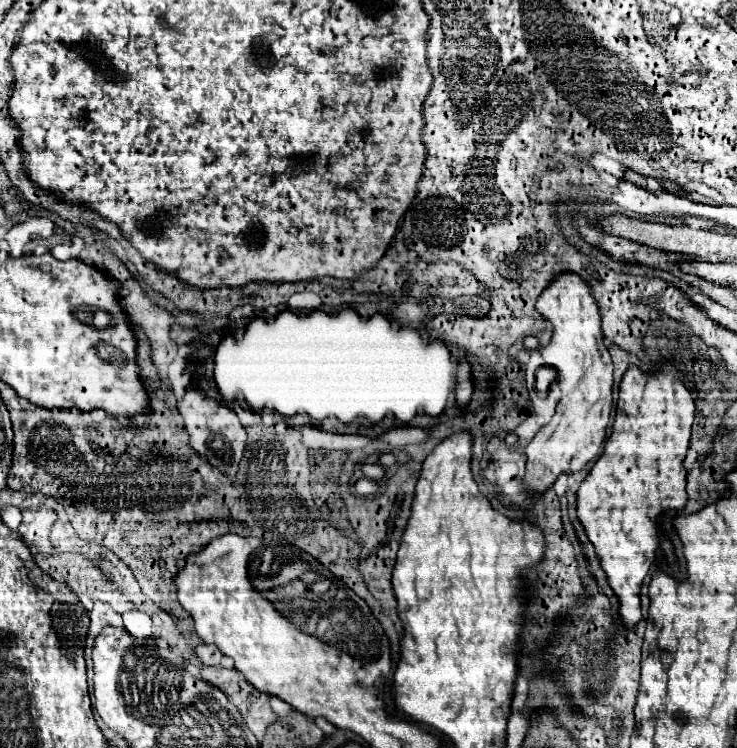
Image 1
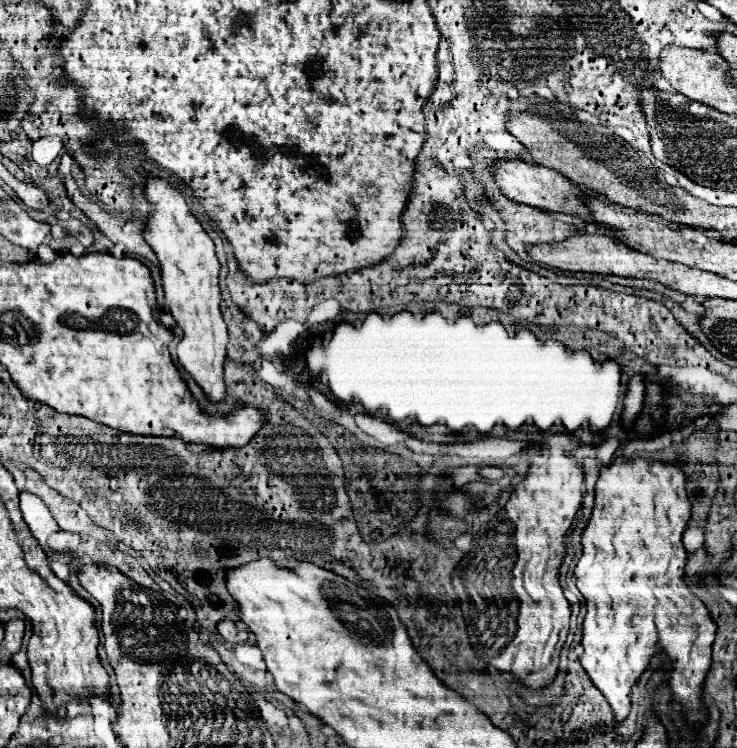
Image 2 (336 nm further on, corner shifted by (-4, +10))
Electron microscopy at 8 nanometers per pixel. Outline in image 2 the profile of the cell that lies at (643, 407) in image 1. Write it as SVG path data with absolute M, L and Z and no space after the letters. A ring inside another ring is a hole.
M615 458L613 464L601 470L595 488L595 508L591 520L581 536L583 556L575 568L575 584L587 600L587 614L583 622L583 652L579 656L581 666L589 674L591 682L607 698L615 722L621 724L631 710L631 686L639 682L647 670L653 652L657 652L661 640L661 652L671 660L669 688L673 700L683 704L685 720L691 728L707 722L709 712L701 702L703 682L711 668L711 644L715 640L715 622L711 620L703 602L689 590L685 582L685 562L687 552L683 548L681 536L687 528L691 516L691 504L685 492L685 474L681 466L671 466L663 462L651 462L643 458L625 460Z

